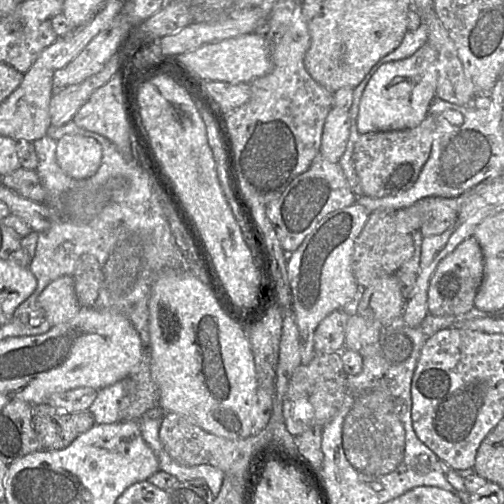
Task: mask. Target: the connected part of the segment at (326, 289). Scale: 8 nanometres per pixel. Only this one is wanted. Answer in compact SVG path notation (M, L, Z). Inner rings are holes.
M358 201L328 214L289 259L292 311L299 331L301 363L304 365L310 363L317 353L314 336L320 322L334 311L351 310L361 293L352 268L352 254L355 240L368 218L368 210Z

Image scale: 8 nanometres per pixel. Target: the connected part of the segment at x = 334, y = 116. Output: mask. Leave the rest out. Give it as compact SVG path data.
M333 106L323 127L320 154L332 163L339 163L350 134L349 112Z

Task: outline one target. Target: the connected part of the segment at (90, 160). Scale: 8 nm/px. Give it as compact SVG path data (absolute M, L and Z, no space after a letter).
M67 134L57 141L56 158L67 175L86 179L99 169L102 147L94 138Z

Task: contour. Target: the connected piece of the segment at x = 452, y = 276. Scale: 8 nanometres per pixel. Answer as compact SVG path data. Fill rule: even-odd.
M471 236L443 258L433 273L428 288L428 311L436 317L456 317L466 314L474 307L477 292L485 276L485 264L482 248Z

